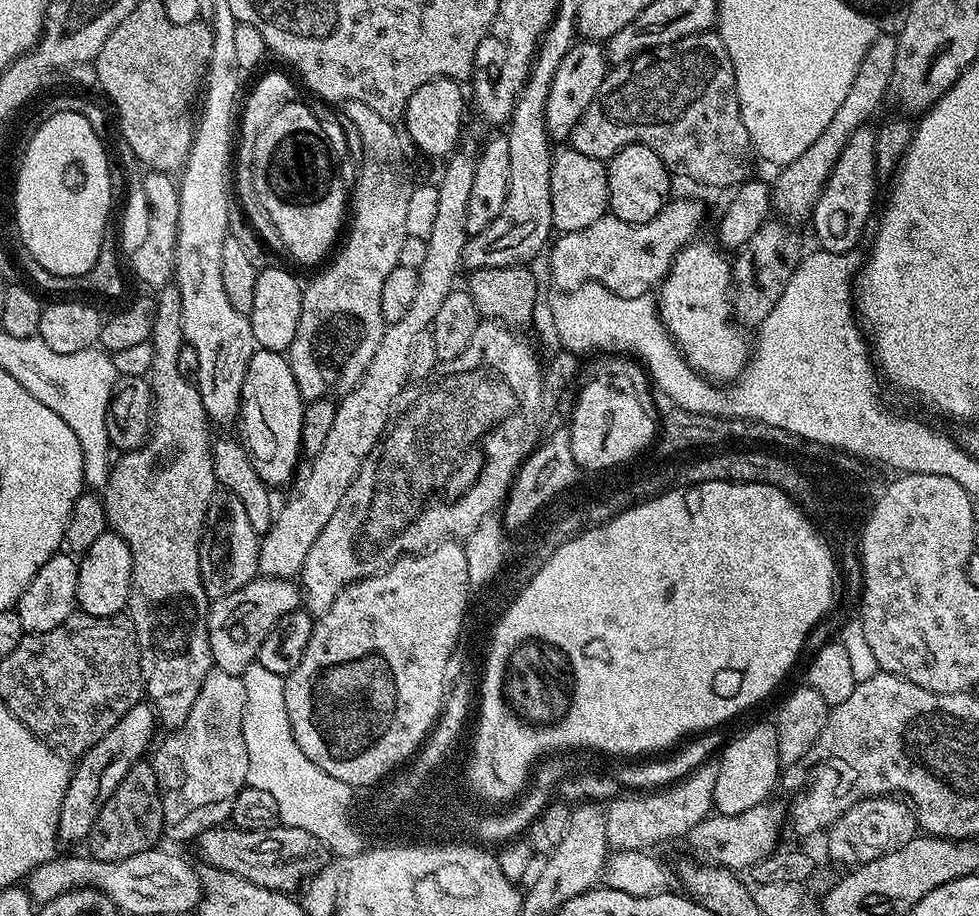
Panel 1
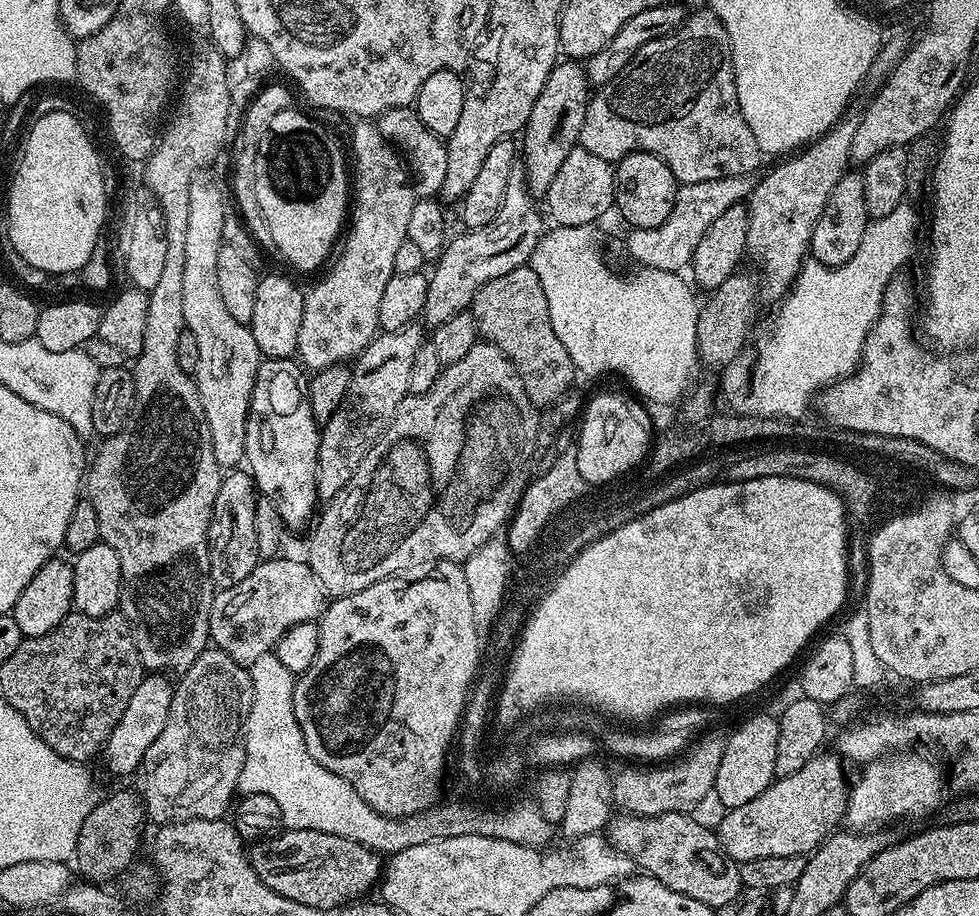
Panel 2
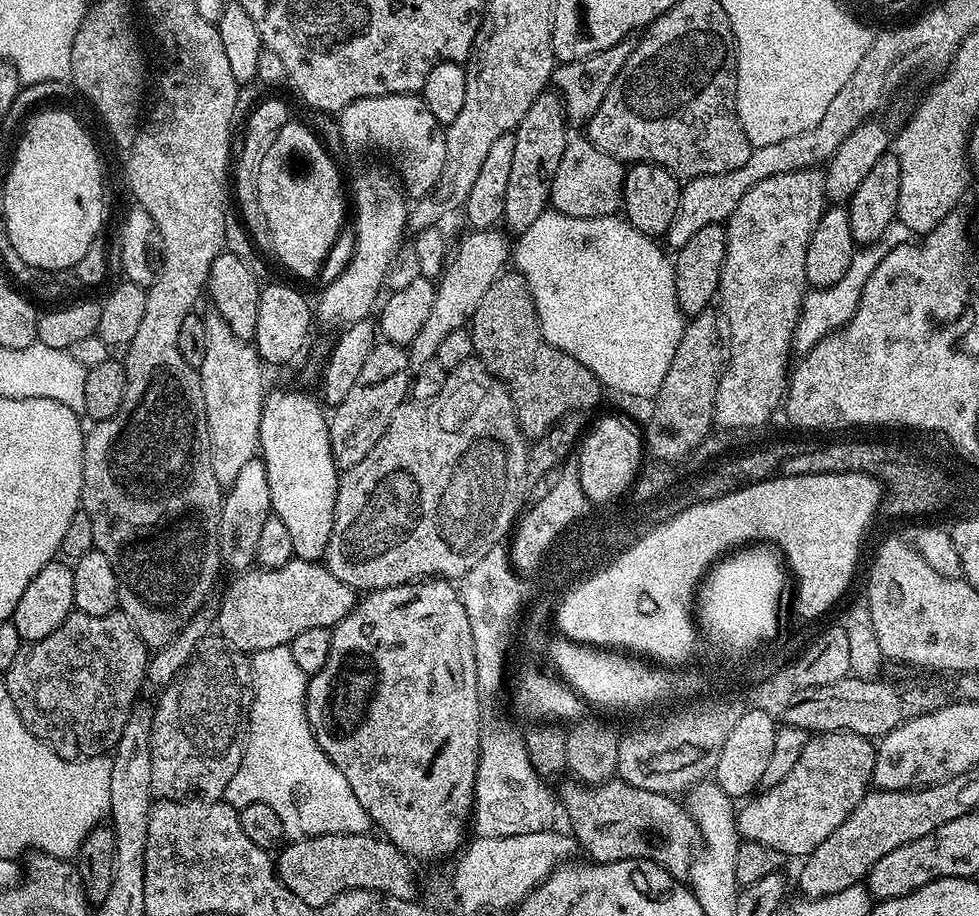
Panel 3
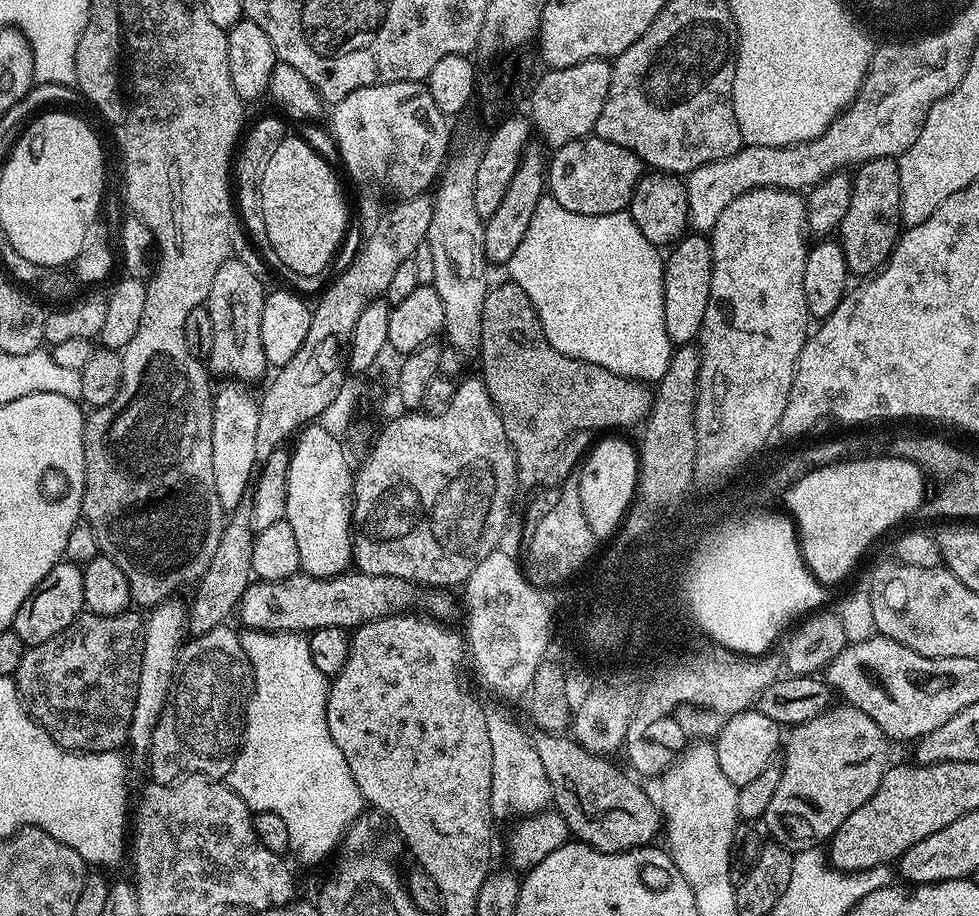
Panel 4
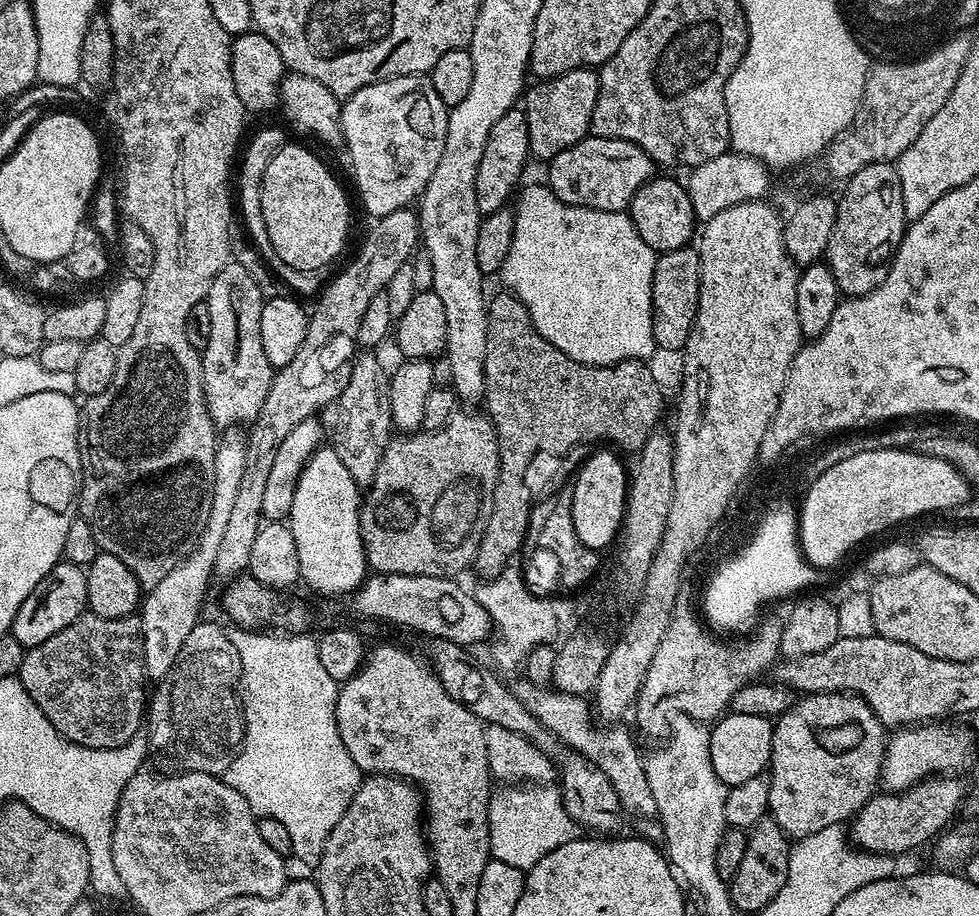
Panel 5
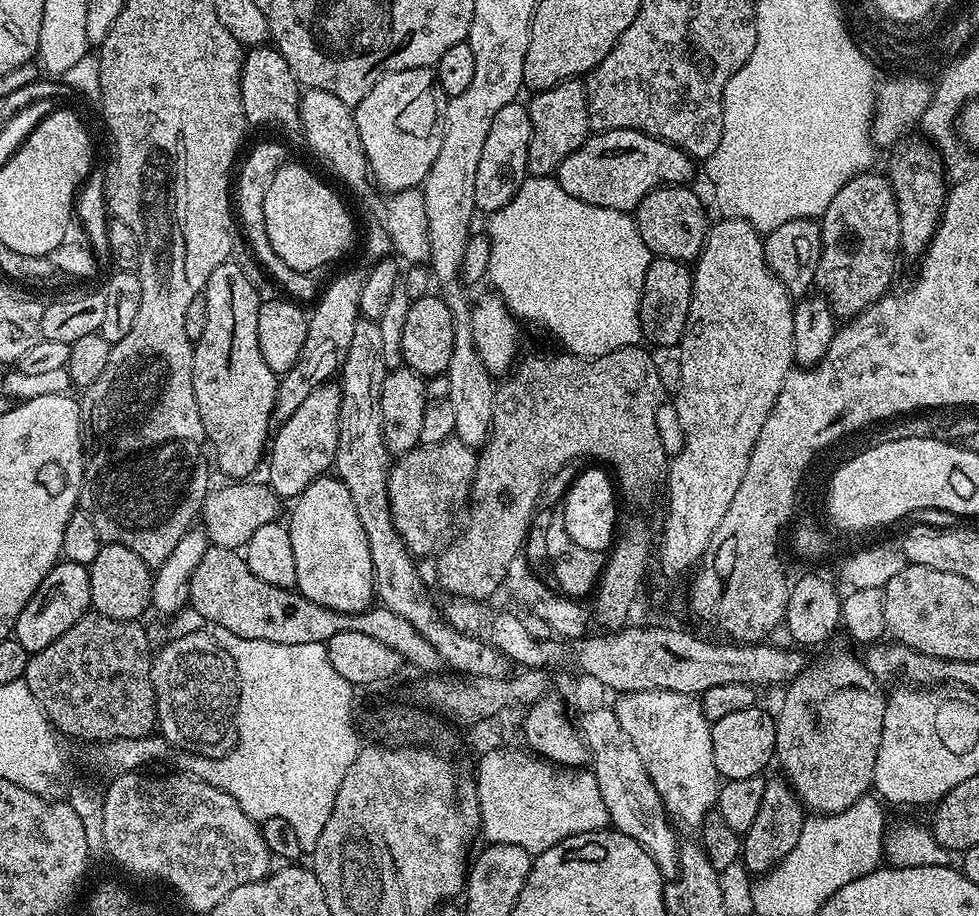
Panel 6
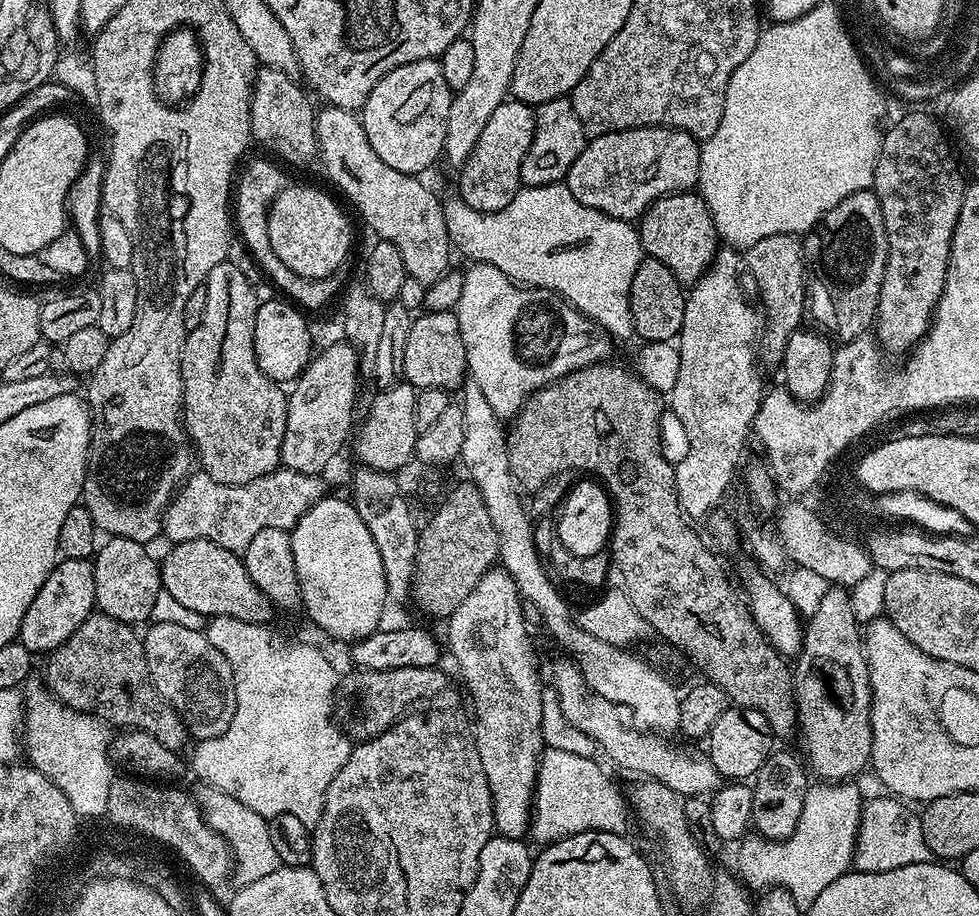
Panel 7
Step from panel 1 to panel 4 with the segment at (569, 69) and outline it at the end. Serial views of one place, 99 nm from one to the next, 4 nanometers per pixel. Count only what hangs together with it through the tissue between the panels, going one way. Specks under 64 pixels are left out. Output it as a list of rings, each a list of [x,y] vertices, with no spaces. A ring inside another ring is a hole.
[[[528,142],[522,150],[518,170],[514,170],[514,178],[510,178],[510,186],[502,198],[502,203],[498,205],[498,210],[494,210],[494,214],[490,214],[490,218],[484,221],[484,258],[489,265],[504,266],[510,258],[514,258],[514,250],[518,250],[522,237],[530,226],[534,206],[538,206],[538,202],[546,194],[549,159],[549,153],[543,143]]]

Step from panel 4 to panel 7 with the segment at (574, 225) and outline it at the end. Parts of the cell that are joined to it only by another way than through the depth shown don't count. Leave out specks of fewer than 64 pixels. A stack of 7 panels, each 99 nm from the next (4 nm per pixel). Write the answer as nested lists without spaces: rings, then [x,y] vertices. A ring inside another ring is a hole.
[[[567,183],[543,184],[542,186],[521,187],[520,191],[514,194],[514,198],[510,198],[510,202],[506,206],[502,206],[502,210],[497,212],[479,212],[470,206],[466,206],[466,202],[459,194],[452,196],[444,196],[442,200],[444,206],[444,217],[446,218],[446,230],[448,231],[448,243],[453,249],[456,248],[464,256],[469,256],[469,261],[477,264],[489,264],[496,266],[498,270],[502,270],[502,274],[506,274],[516,284],[523,284],[530,288],[546,288],[550,292],[556,293],[561,300],[569,303],[576,308],[581,314],[587,316],[597,328],[603,330],[609,337],[633,335],[632,331],[632,315],[630,314],[630,282],[634,282],[634,270],[638,270],[640,261],[645,259],[646,253],[640,246],[640,233],[627,220],[619,220],[610,214],[602,214],[598,210],[594,210],[590,206],[582,206],[582,202],[578,202],[578,198],[574,198],[574,194],[570,194]]]

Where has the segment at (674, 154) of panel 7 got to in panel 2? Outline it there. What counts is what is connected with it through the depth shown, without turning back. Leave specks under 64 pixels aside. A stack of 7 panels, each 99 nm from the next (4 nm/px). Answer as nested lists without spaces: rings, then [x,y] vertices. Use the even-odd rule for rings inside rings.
[[[575,147],[566,154],[558,174],[554,174],[554,182],[550,182],[550,190],[546,197],[547,215],[553,216],[559,227],[595,225],[609,211],[613,211],[616,203],[616,174],[613,165],[607,160],[590,154],[590,150]]]

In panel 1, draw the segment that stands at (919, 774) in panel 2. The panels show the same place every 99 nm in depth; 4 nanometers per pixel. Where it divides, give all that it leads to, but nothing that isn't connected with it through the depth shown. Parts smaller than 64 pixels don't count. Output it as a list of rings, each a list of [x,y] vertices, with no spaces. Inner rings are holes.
[[[895,795],[869,796],[866,800],[860,800],[846,814],[842,814],[827,829],[828,856],[837,860],[844,866],[855,866],[874,862],[874,858],[882,858],[882,854],[890,854],[906,842],[910,842],[918,834],[916,814],[903,799]]]

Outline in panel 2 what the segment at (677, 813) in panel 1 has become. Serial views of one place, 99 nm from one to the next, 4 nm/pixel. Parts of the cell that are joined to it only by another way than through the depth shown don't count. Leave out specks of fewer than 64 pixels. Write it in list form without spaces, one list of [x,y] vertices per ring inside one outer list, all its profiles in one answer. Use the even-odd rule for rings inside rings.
[[[704,734],[683,755],[655,766],[624,766],[612,777],[612,799],[621,813],[657,816],[667,812],[691,813],[716,787],[718,765],[722,763],[725,737]]]

